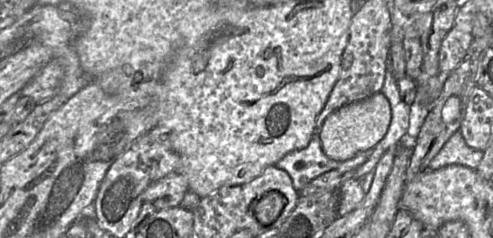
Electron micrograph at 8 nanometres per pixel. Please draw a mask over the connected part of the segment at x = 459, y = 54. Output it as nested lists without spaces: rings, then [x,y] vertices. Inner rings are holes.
[[[454,26],[449,30],[439,50],[439,72],[447,77],[465,58],[473,37]]]

